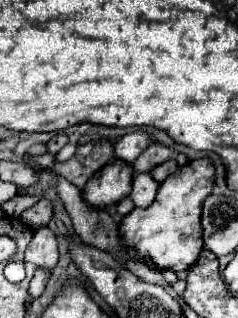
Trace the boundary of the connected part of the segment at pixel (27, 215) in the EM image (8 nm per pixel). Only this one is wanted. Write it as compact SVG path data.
M41 198L33 208L25 210L21 214L21 220L27 224L27 226L39 226L39 224L47 224L49 220L53 218L53 204L45 198Z

